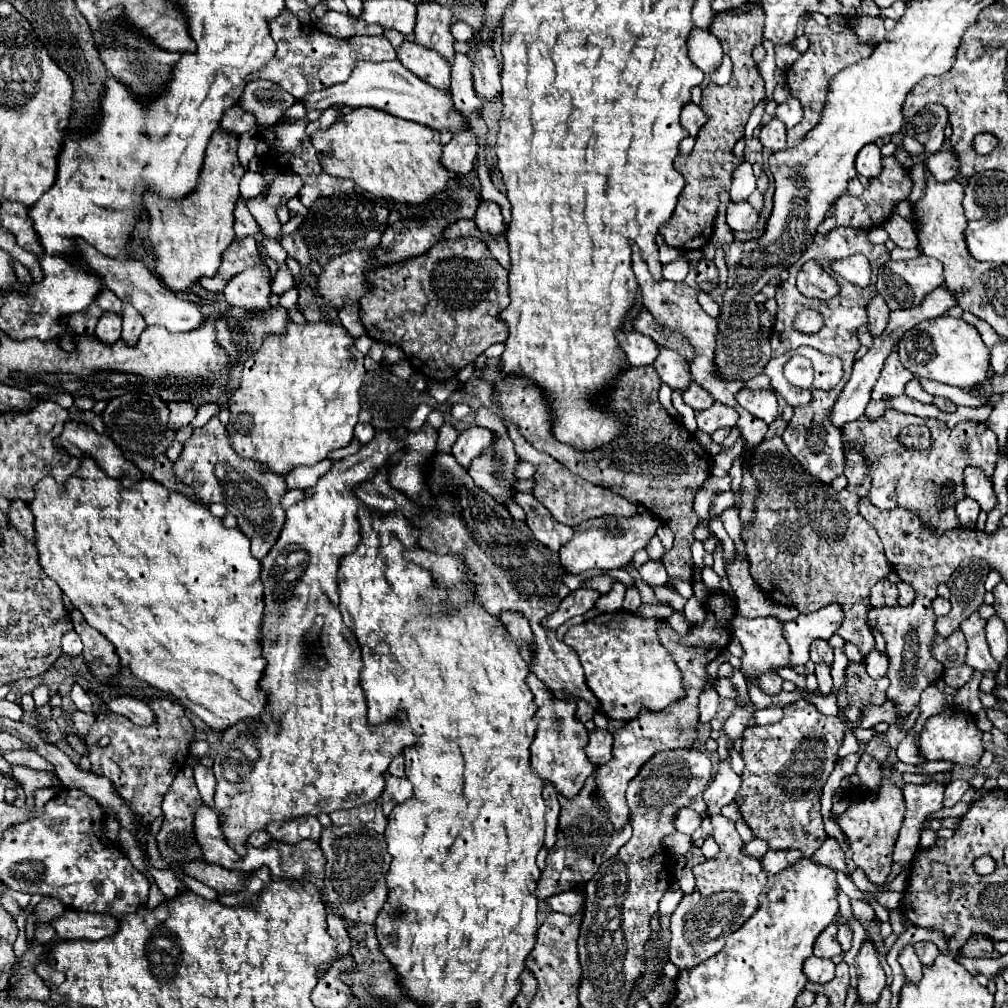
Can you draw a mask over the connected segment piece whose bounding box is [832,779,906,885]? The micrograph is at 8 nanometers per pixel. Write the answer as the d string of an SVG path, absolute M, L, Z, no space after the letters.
M882 779L880 789L876 793L862 795L860 801L850 803L850 807L840 817L832 815L832 819L840 825L842 833L848 837L852 861L856 863L856 867L860 867L866 873L866 877L872 883L882 885L890 875L892 851L904 821L904 813L906 813L906 805L904 805L904 795L900 787L890 779Z

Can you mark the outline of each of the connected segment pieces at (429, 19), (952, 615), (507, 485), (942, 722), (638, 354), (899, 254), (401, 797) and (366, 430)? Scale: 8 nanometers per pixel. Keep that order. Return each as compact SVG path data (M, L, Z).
M420 3L418 5L418 17L416 17L416 43L420 43L426 49L438 51L450 65L454 63L454 37L450 33L452 15L446 7L440 7L438 3Z
M974 559L958 565L950 581L946 583L952 593L950 595L952 611L936 619L936 631L940 635L948 637L960 627L964 619L968 619L968 615L978 611L978 607L984 601L984 581L988 573L990 573L990 565L984 559Z
M478 407L474 421L476 421L476 425L490 429L496 439L494 439L494 443L490 445L492 451L486 451L486 453L482 453L480 457L476 457L476 459L472 461L472 465L470 465L470 469L468 469L468 475L474 479L476 487L480 485L480 489L484 489L496 503L506 505L506 503L514 501L514 495L516 495L514 485L516 485L518 479L516 479L516 475L514 475L512 471L514 471L516 465L522 463L522 459L520 459L520 457L516 455L516 451L514 451L512 439L508 437L508 427L506 427L506 425L502 423L502 419L500 419L498 415L494 415L488 407Z
M950 707L926 719L920 733L920 749L924 759L928 761L952 761L956 765L978 765L984 753L982 731L976 727L972 713L958 707Z
M616 331L616 339L632 367L654 363L658 347L648 335L640 335L638 331Z
M896 247L892 251L889 251L889 257L891 260L908 260L916 258L920 255L920 249L902 249Z
M386 773L384 779L386 779L386 789L380 797L380 803L386 803L386 801L404 803L406 799L412 797L412 783L406 777L394 777Z
M358 423L356 425L356 437L360 439L360 443L368 443L374 437L374 427L370 423Z

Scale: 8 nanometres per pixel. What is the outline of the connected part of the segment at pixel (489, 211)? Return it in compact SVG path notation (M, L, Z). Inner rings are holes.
M490 201L480 203L476 217L474 217L474 223L482 233L492 235L492 237L506 233L506 223L504 223L501 208L496 203L490 203Z

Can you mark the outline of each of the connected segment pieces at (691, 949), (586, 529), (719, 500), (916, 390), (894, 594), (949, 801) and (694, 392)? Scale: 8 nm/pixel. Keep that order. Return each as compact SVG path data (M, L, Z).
M710 815L710 821L714 825L714 839L720 845L720 851L714 859L700 863L692 869L696 877L696 887L692 895L682 897L670 917L670 959L678 969L700 965L702 961L722 951L726 937L742 927L760 907L758 895L768 883L768 873L764 871L762 863L742 853L744 841L736 831L734 821L722 815Z
M648 511L634 517L604 515L588 519L574 527L574 537L560 549L560 563L572 575L580 575L590 569L620 569L632 561L632 553L648 545L656 533L656 527L658 523L652 521L652 513Z
M732 491L718 495L718 497L716 497L716 503L712 505L712 509L718 509L718 513L720 513L720 511L724 511L724 509L732 507L732 505L734 505L734 497L736 497L736 495L734 495Z
M912 379L912 381L908 383L908 387L906 387L906 395L912 397L912 399L922 401L922 403L926 403L926 405L934 405L934 397L932 397L930 393L926 393L926 391L918 385L916 379Z
M886 581L884 583L884 597L886 597L886 605L888 607L896 607L898 605L898 589L894 583Z
M964 779L948 783L946 789L944 789L944 807L954 807L962 799L962 795L966 793L968 787L970 787L970 783L964 781Z
M692 381L692 383L688 385L688 391L684 391L682 397L684 397L684 403L690 405L694 411L708 409L708 407L712 407L712 403L714 403L712 395L710 395L706 389L702 389L696 381Z

